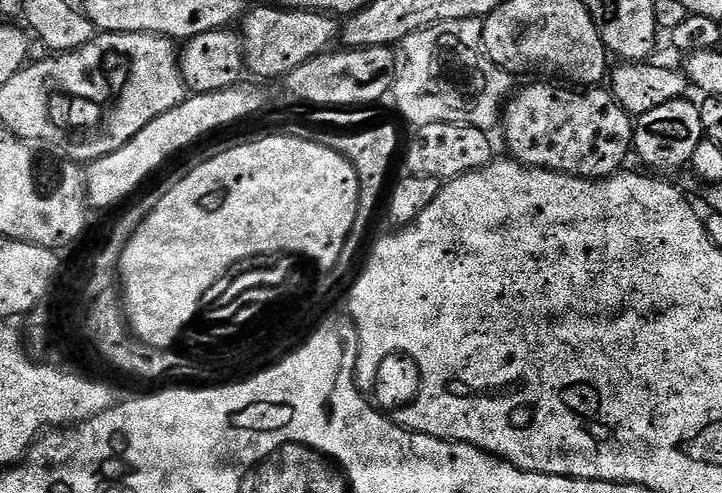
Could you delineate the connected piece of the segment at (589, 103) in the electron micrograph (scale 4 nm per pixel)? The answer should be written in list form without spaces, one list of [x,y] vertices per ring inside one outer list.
[[[528,82],[524,89],[517,91],[507,101],[502,112],[504,140],[508,143],[507,155],[528,168],[541,168],[551,172],[561,172],[567,176],[577,176],[587,180],[601,180],[615,176],[625,167],[624,159],[633,151],[633,117],[604,86],[588,86],[577,90],[572,86],[561,86],[556,82]]]

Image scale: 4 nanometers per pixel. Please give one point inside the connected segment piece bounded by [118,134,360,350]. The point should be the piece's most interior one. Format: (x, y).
(280, 192)

